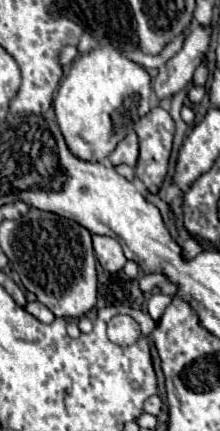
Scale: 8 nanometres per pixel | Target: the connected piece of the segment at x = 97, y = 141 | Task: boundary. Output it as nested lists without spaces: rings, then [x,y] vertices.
[[[97,45],[71,63],[61,79],[53,109],[71,153],[83,161],[103,161],[133,131],[135,121],[153,107],[151,103],[153,89],[149,73],[123,55],[119,47]]]

